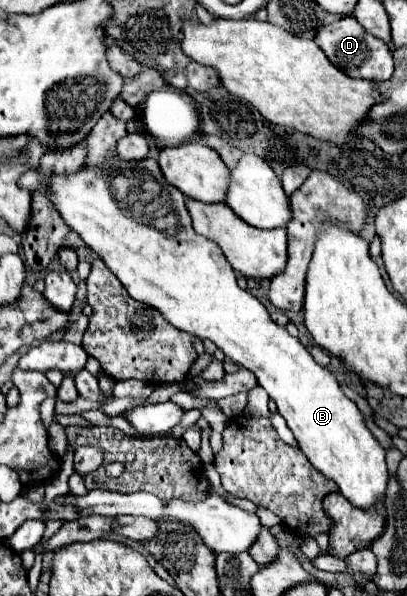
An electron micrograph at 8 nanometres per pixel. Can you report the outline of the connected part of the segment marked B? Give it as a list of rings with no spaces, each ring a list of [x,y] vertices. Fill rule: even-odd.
[[[115,155],[109,163],[83,165],[75,173],[53,173],[49,177],[43,177],[39,167],[29,167],[19,177],[19,187],[27,191],[45,191],[65,225],[71,231],[75,231],[85,241],[85,245],[111,269],[111,273],[123,283],[131,297],[161,311],[161,315],[173,327],[201,339],[211,339],[225,353],[227,359],[253,371],[257,383],[269,393],[269,397],[277,405],[277,411],[287,421],[287,427],[293,431],[299,449],[305,453],[305,457],[311,461],[315,469],[319,469],[323,475],[337,483],[339,491],[347,501],[351,501],[355,507],[367,509],[383,499],[389,481],[385,449],[367,429],[365,417],[361,415],[357,405],[343,393],[335,375],[327,367],[317,365],[305,349],[305,345],[301,345],[297,337],[289,335],[285,327],[275,325],[265,305],[237,285],[235,271],[229,267],[217,243],[201,235],[195,235],[191,227],[191,217],[185,207],[185,197],[179,189],[167,183],[155,159],[123,161]],[[163,215],[171,215],[175,229],[161,227]]]

